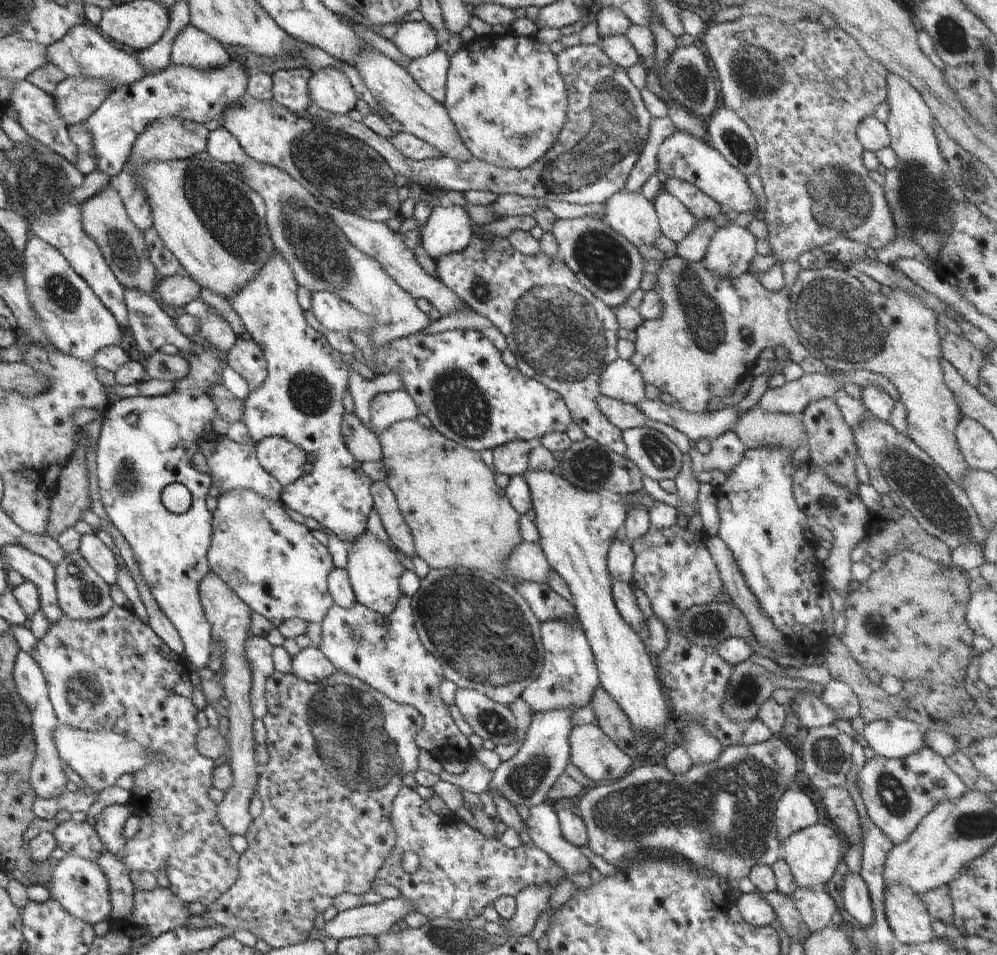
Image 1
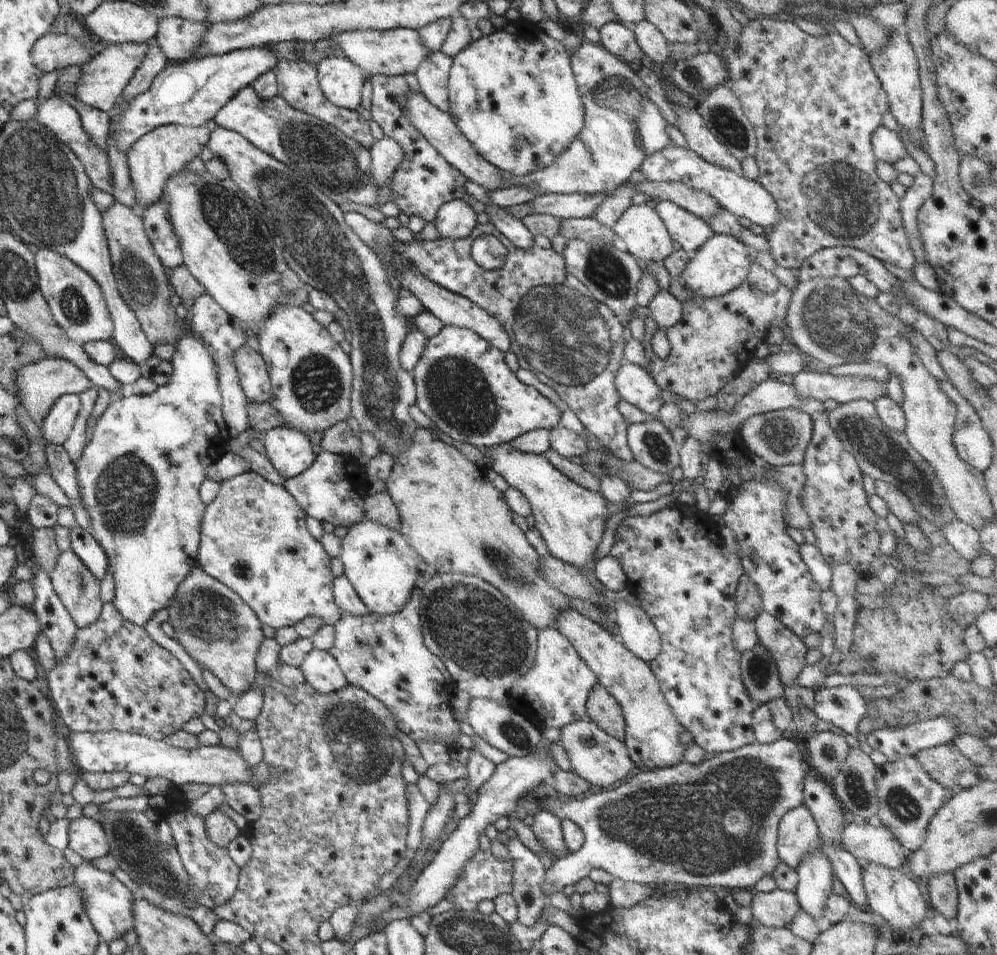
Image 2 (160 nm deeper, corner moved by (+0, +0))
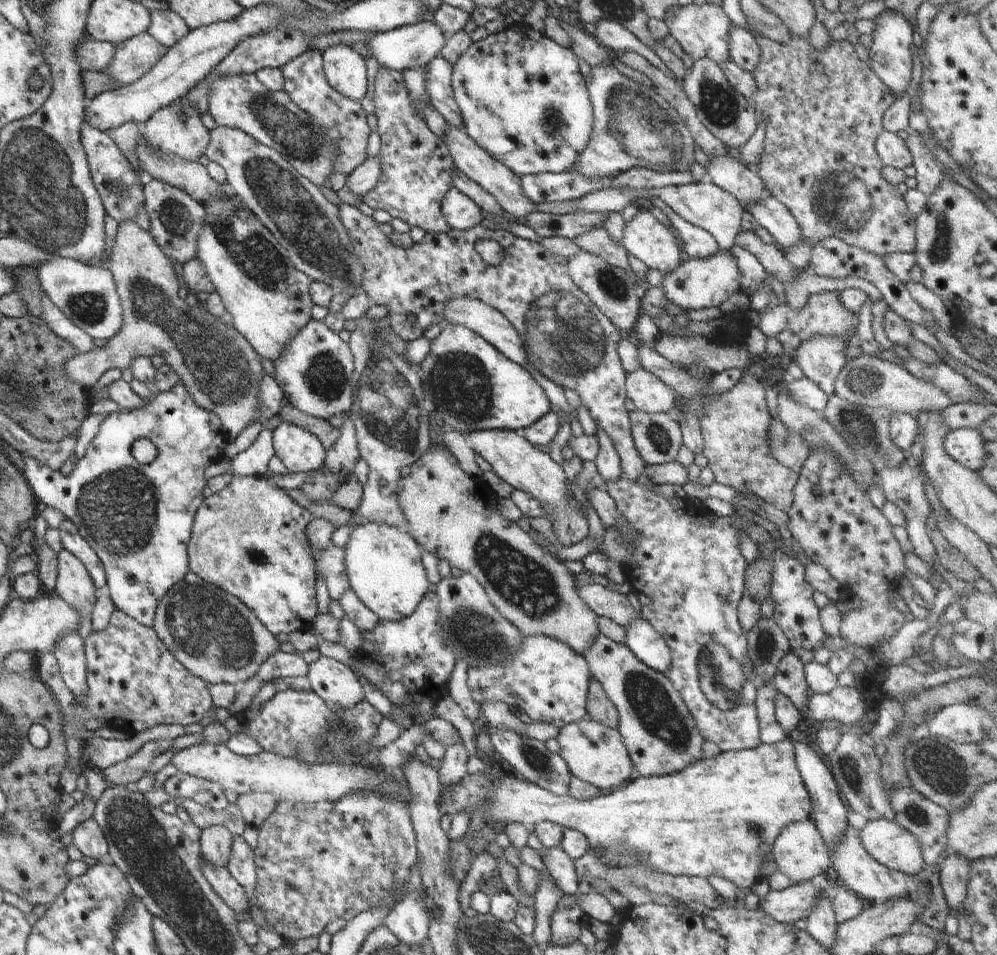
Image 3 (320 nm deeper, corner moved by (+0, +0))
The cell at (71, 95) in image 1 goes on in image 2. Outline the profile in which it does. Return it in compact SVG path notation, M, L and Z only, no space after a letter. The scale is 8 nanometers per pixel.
M152 39L147 43L109 43L103 46L92 60L81 68L81 79L77 82L74 96L92 108L106 112L112 110L118 97L142 64L148 49L154 44L156 42Z

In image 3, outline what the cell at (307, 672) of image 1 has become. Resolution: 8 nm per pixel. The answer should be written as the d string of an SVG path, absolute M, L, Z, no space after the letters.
M320 655L315 662L309 665L309 673L306 677L310 681L313 692L333 707L340 706L349 709L365 700L364 691L360 681L358 681L357 674L331 657Z

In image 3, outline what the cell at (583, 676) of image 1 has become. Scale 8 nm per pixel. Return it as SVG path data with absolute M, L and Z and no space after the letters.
M522 635L521 646L507 656L505 664L486 663L467 670L468 688L478 704L489 700L506 702L526 713L533 722L546 722L560 729L584 718L590 677L588 663L581 654L544 635Z

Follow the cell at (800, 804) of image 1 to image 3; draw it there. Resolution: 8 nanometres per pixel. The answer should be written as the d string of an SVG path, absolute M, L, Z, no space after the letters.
M810 819L787 824L773 842L771 854L777 870L785 874L794 885L822 879L826 870L833 866L824 839Z

